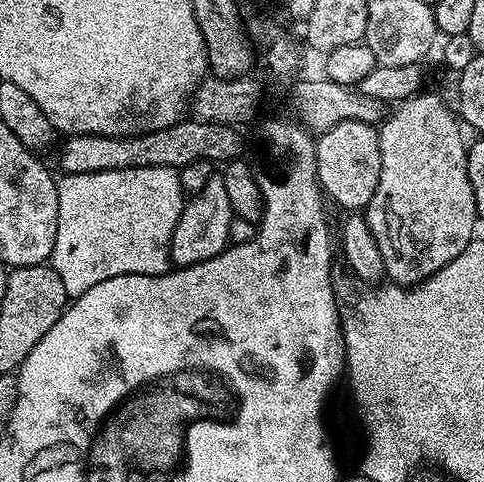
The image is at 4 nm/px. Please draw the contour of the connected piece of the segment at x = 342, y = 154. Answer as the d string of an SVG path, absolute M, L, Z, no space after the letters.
M360 121L337 123L329 131L318 134L315 142L315 162L319 187L344 211L363 211L377 191L381 179L381 143L376 126Z

